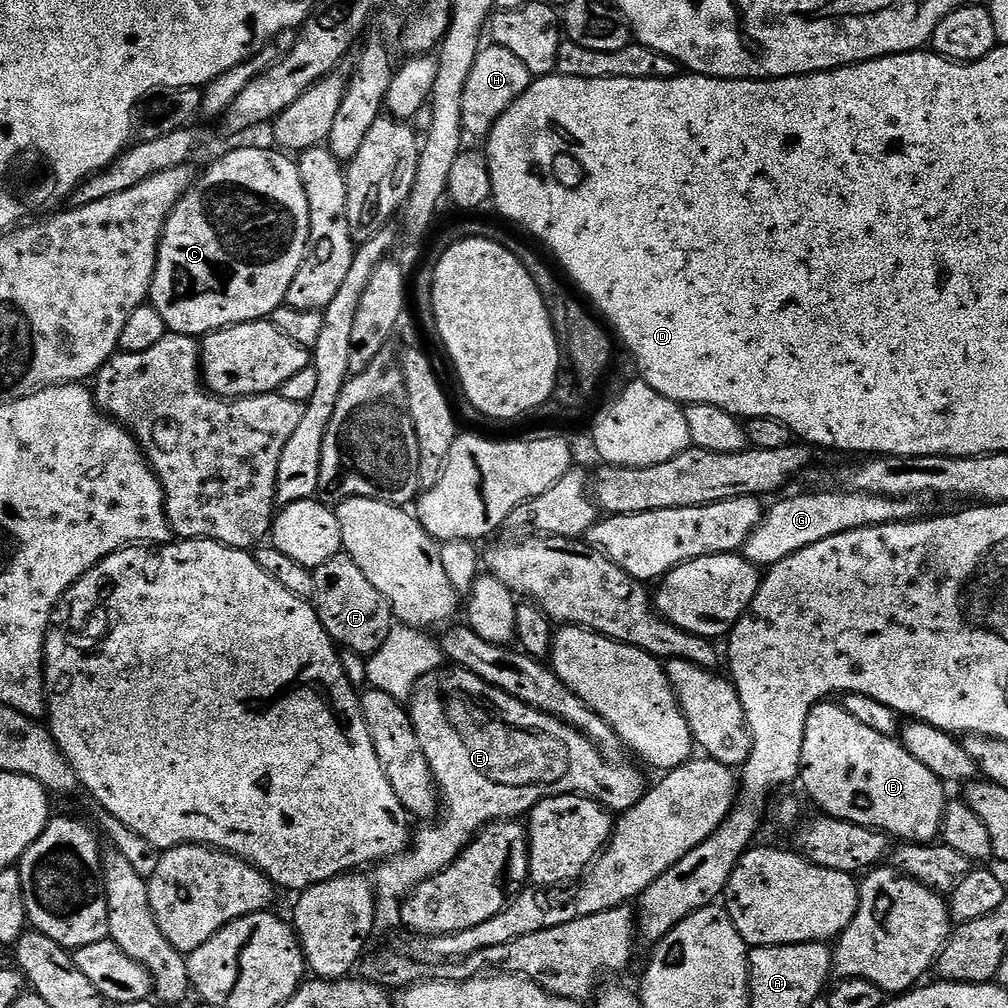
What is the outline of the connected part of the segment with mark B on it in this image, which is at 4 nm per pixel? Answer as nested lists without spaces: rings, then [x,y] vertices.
[[[836,702],[815,704],[806,718],[806,734],[802,738],[802,762],[800,763],[799,783],[804,783],[808,796],[821,809],[825,816],[833,816],[846,822],[854,822],[858,826],[877,828],[889,838],[900,842],[927,844],[935,841],[940,834],[946,799],[945,785],[920,765],[916,759],[910,758],[899,739],[883,736],[870,726],[862,726],[858,718],[846,714],[846,710]]]

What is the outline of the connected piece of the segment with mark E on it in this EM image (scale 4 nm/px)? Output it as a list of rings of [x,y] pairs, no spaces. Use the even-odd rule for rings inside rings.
[[[443,666],[420,678],[410,697],[410,711],[412,713],[414,734],[418,734],[418,746],[422,748],[422,754],[426,756],[426,762],[432,771],[432,783],[435,784],[439,799],[442,801],[442,811],[439,813],[438,819],[435,822],[425,823],[423,826],[420,826],[417,832],[415,829],[409,847],[398,853],[397,856],[392,856],[388,860],[375,865],[374,871],[376,871],[376,876],[374,875],[374,888],[383,899],[385,896],[388,900],[396,900],[395,902],[403,901],[404,897],[409,896],[422,882],[426,882],[432,876],[436,876],[439,872],[451,866],[459,858],[460,853],[489,824],[495,824],[497,820],[515,820],[523,817],[525,814],[531,812],[532,807],[538,802],[542,802],[546,798],[554,798],[555,796],[589,796],[590,799],[597,800],[602,807],[607,808],[609,812],[619,814],[633,808],[644,797],[646,783],[644,784],[644,776],[638,769],[631,768],[630,765],[624,764],[625,762],[607,760],[577,728],[571,728],[569,724],[562,723],[562,721],[554,718],[550,714],[539,712],[522,702],[518,702],[518,698],[510,698],[510,694],[506,694],[486,682],[482,682],[482,678],[470,674],[464,668]]]

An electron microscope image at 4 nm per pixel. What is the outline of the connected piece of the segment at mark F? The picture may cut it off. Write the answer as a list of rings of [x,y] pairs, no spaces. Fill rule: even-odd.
[[[347,554],[330,558],[330,562],[322,562],[322,566],[312,569],[312,577],[314,594],[310,603],[328,631],[328,637],[341,649],[357,652],[365,658],[371,657],[386,642],[394,625],[390,602],[378,594],[378,589]]]

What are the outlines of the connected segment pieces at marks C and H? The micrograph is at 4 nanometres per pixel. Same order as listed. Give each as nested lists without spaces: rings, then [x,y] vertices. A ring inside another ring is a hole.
[[[236,148],[216,160],[204,173],[197,175],[186,190],[186,194],[174,206],[164,224],[164,232],[160,235],[160,249],[156,258],[156,269],[152,279],[150,303],[162,314],[164,327],[168,332],[177,332],[183,336],[203,338],[209,332],[217,332],[220,328],[229,328],[231,324],[249,324],[252,320],[271,317],[274,309],[281,307],[286,298],[286,290],[290,290],[290,282],[294,282],[294,274],[298,274],[298,266],[302,266],[302,258],[308,245],[310,230],[310,206],[306,202],[306,190],[302,186],[300,165],[291,155],[269,148]]]
[[[492,44],[481,47],[478,58],[474,62],[474,70],[470,70],[470,78],[466,78],[466,90],[462,90],[462,122],[464,131],[469,137],[487,137],[492,127],[506,114],[506,110],[523,92],[532,85],[533,77],[521,60],[514,58],[510,50]]]

